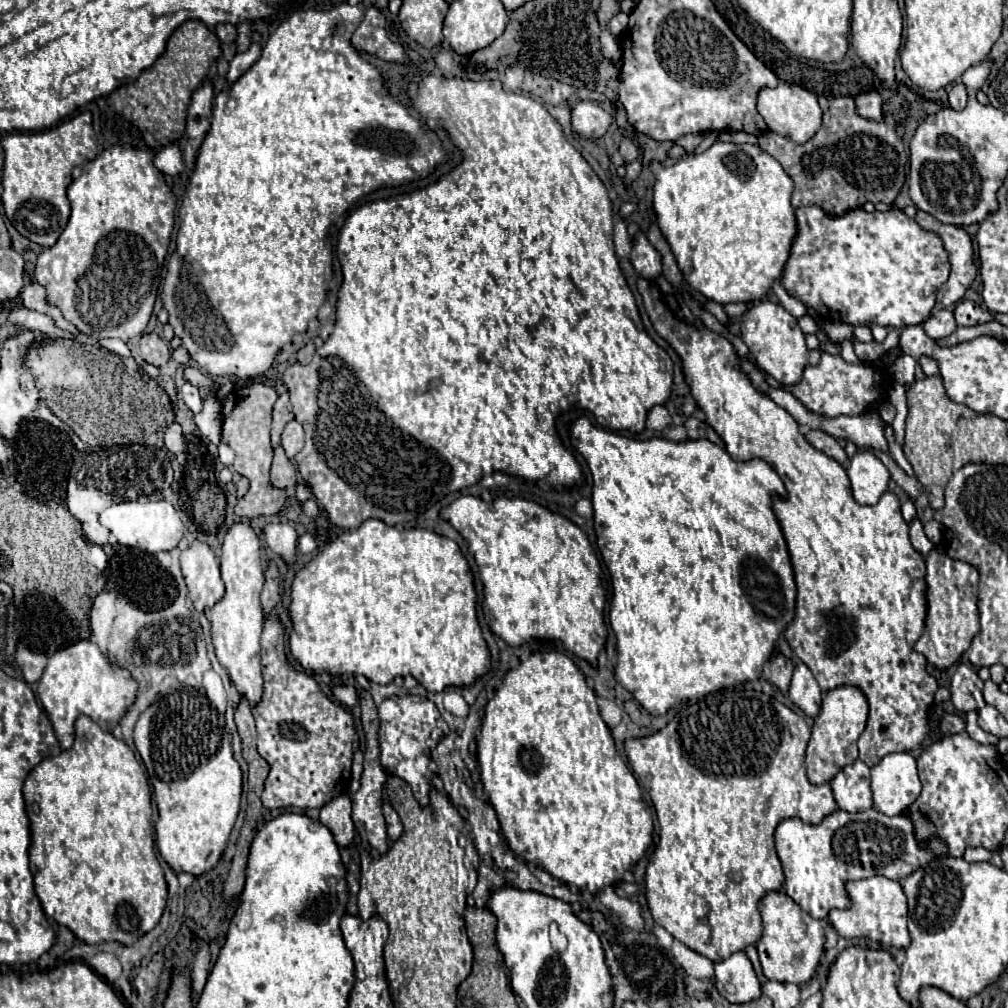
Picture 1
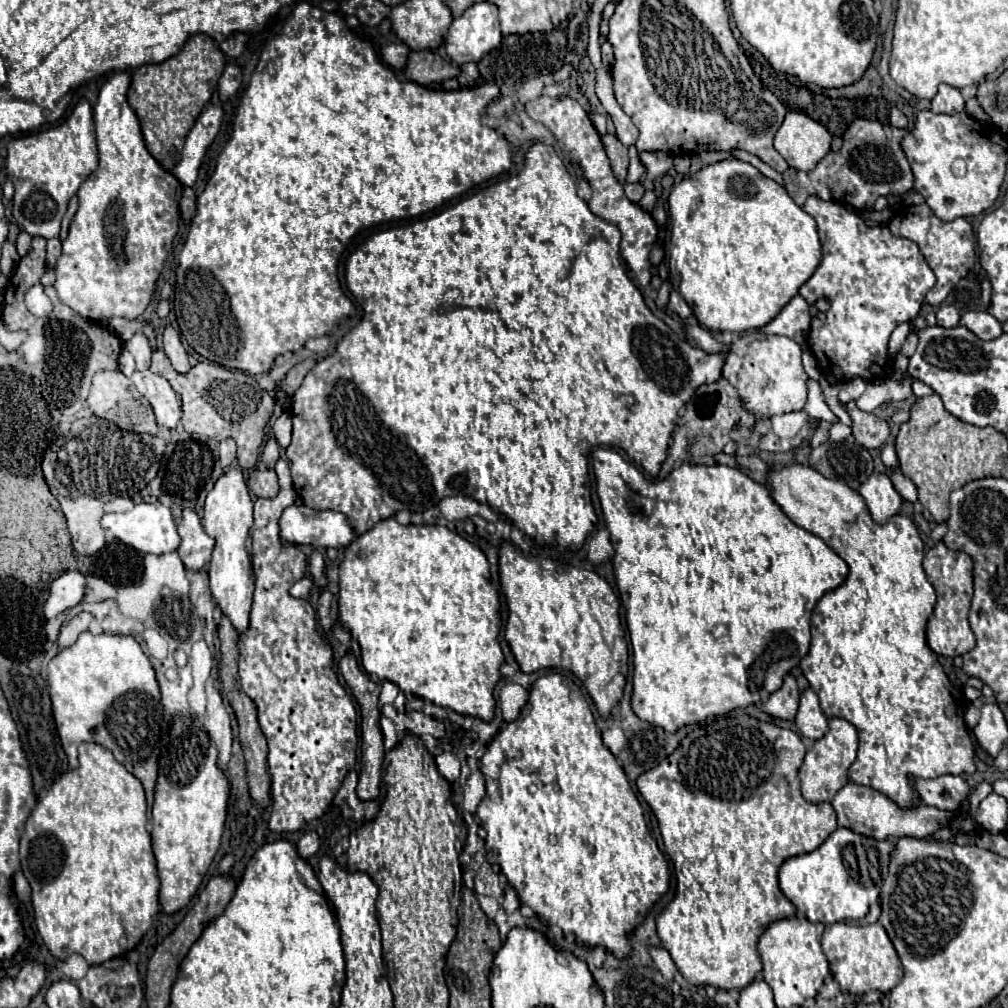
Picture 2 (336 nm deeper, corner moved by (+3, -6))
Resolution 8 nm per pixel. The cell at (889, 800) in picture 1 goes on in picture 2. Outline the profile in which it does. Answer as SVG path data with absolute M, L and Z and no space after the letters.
M944 774L934 780L914 780L920 802L940 810L956 810L970 794L970 786L962 776Z

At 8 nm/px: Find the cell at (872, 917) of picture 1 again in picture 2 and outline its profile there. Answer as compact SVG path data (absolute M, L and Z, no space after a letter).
M844 922L830 924L822 934L822 950L842 992L862 996L878 990L886 994L902 980L902 964L898 954L886 936L886 930L878 922L872 926L848 926Z

